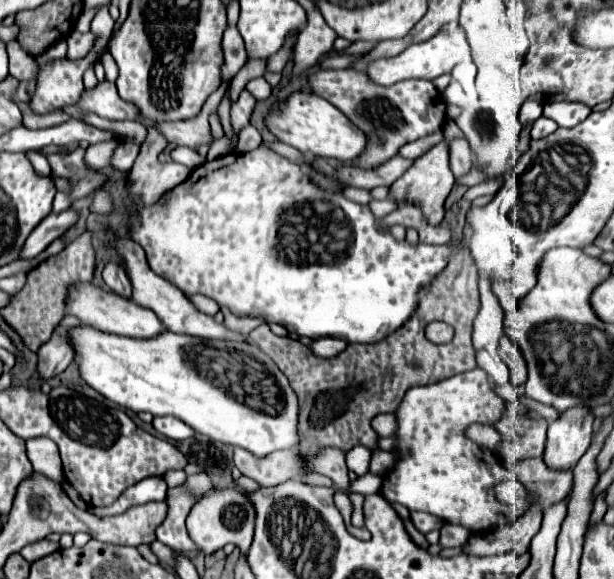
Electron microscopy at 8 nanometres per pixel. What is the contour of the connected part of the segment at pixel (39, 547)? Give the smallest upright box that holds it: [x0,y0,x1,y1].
[23,540,59,562]

